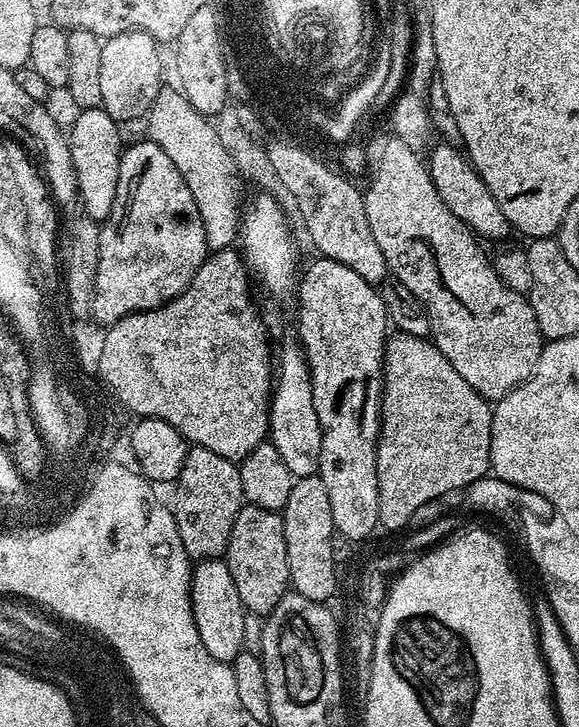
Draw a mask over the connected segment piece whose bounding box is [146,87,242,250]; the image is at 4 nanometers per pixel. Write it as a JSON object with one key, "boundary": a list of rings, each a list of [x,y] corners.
{"boundary":[[[165,87],[161,90],[152,107],[148,109],[147,139],[162,146],[162,150],[170,154],[170,162],[174,162],[182,178],[186,178],[186,186],[190,186],[190,194],[194,194],[198,214],[206,230],[209,249],[229,247],[237,239],[242,219],[240,184],[236,181],[236,168],[232,165],[232,156],[228,153],[227,146],[220,141],[219,134],[208,125],[211,124],[209,117],[194,110],[194,106],[190,106],[183,92],[172,88]]]}

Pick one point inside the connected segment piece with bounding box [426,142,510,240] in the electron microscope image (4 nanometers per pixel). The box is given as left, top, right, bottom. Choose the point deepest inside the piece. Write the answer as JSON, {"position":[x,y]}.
{"position":[465,192]}

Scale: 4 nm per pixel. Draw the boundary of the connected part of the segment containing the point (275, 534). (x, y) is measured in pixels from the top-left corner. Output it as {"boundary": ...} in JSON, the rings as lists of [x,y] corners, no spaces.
{"boundary":[[[245,503],[234,518],[234,530],[230,530],[230,542],[226,553],[230,578],[238,589],[238,598],[245,613],[267,617],[290,591],[290,562],[286,562],[286,530],[280,512],[271,512],[262,506]]]}

